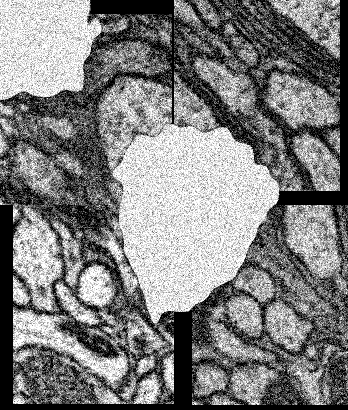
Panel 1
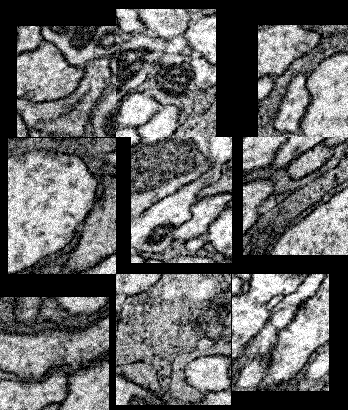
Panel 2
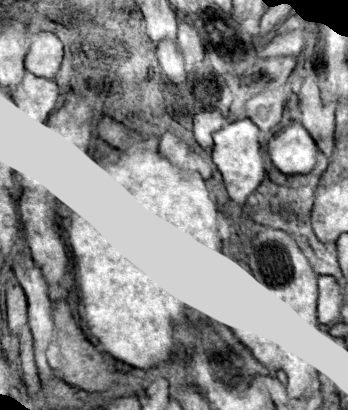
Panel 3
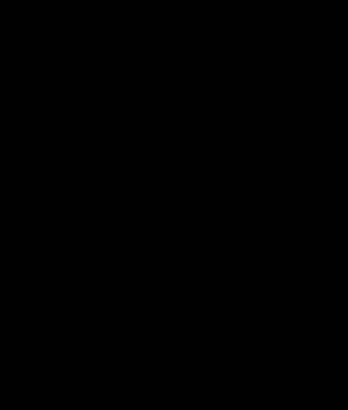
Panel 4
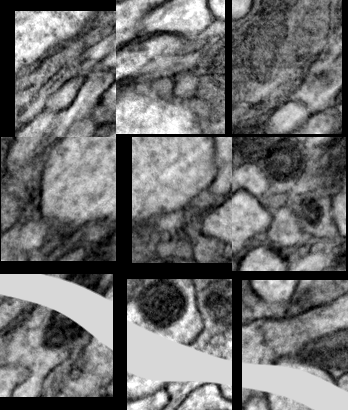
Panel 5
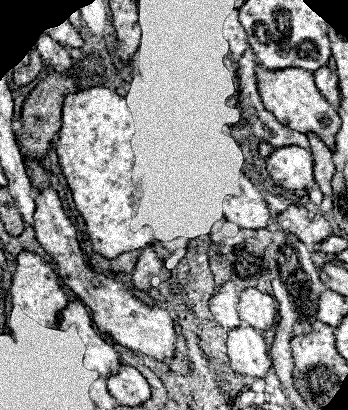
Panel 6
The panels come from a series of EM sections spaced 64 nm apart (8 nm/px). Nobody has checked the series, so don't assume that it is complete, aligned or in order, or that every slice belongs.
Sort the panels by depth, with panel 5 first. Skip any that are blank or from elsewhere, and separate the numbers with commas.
5, 3, 2, 6, 1

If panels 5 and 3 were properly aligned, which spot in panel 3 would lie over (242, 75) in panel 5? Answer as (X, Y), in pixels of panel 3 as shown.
(118, 70)

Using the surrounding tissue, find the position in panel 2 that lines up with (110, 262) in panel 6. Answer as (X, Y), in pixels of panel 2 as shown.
(66, 312)

